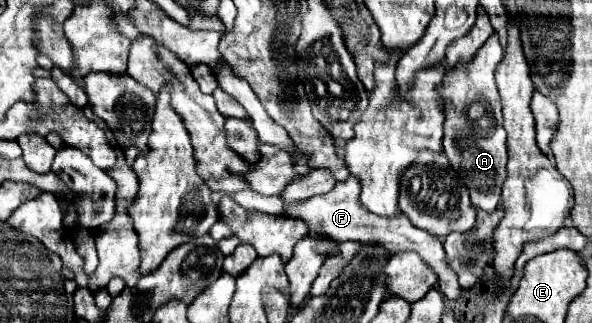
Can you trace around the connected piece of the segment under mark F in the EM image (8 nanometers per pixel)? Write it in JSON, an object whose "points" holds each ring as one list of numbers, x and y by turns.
{"points":[[351,175,347,181,337,183,329,193,319,195,319,197,309,197,291,205,285,205,285,209,289,211,291,217,299,217,307,223,311,233,325,233,331,241,341,243,341,241,359,241,359,243,377,243,387,247,391,253,399,253,399,251,415,251,437,275,439,279,439,291,443,293,445,299,455,301,461,295,461,285,457,283,457,273,447,265,447,257,445,257,445,249,443,249,443,241,429,235,427,231,421,231,417,227,413,227,409,223,409,219,399,213,393,217,381,217,375,215,367,209,363,209,361,201,361,183,359,177]]}

